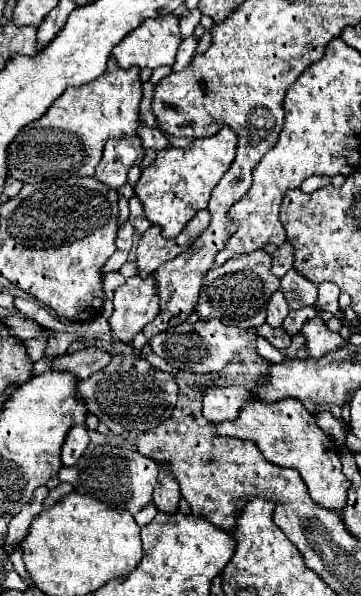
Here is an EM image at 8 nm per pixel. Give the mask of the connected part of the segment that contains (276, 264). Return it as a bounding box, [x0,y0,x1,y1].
[273,242,295,278]

